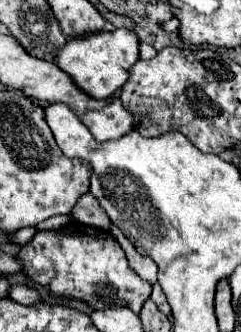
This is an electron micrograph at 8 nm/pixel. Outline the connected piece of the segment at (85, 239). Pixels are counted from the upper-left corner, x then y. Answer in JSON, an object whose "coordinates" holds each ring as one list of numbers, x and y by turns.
{"coordinates":[[71,220,59,230,41,230,19,252,23,272,43,288,87,302,91,308,129,306,135,314,151,296,151,284,131,270,119,242,107,230,95,230]]}

